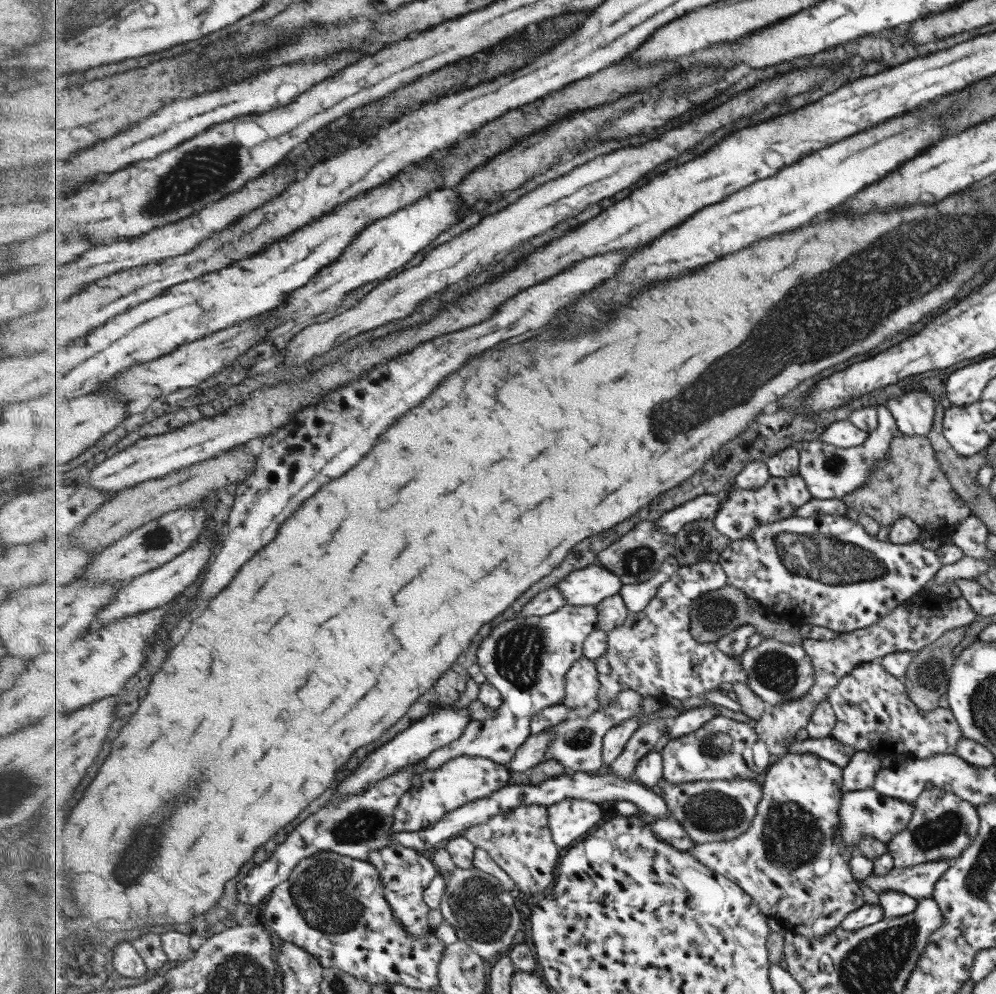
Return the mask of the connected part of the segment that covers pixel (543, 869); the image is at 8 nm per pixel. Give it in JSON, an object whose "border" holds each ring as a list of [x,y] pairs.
{"border":[[[521,805],[487,822],[472,826],[461,836],[467,837],[476,847],[491,854],[493,860],[509,873],[517,887],[527,894],[537,894],[549,888],[558,878],[558,869],[564,850],[557,846],[549,827],[549,806]]]}

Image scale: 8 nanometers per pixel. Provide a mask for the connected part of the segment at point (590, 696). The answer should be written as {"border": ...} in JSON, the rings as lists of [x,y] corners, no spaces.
{"border":[[[587,657],[573,663],[566,677],[567,696],[562,702],[567,707],[579,708],[594,705],[601,690],[597,663]]]}

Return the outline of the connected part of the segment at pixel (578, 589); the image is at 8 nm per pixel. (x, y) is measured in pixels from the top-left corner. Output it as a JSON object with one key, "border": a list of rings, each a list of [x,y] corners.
{"border":[[[599,564],[573,571],[557,584],[567,604],[573,606],[597,606],[605,598],[621,592],[621,578]]]}

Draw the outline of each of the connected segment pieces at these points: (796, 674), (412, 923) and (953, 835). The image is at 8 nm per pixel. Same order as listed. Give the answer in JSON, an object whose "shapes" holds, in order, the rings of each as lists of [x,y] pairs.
{"shapes":[[[[764,638],[763,643],[757,648],[750,648],[741,656],[741,663],[747,671],[749,677],[749,687],[755,691],[769,705],[778,705],[783,702],[793,701],[805,696],[813,688],[814,672],[813,672],[813,657],[805,652],[805,647],[802,644],[786,644],[769,638]]],[[[391,843],[391,845],[369,853],[369,862],[373,863],[377,870],[380,870],[381,879],[384,882],[385,899],[389,901],[395,917],[405,925],[407,933],[413,937],[421,937],[427,935],[433,930],[429,927],[429,909],[430,906],[425,902],[425,891],[437,877],[437,867],[433,866],[433,861],[419,851],[403,846],[399,843]]],[[[937,787],[925,788],[912,804],[913,814],[908,824],[886,844],[886,852],[891,855],[895,868],[937,860],[952,862],[977,836],[979,821],[976,807],[952,792]]]]}

